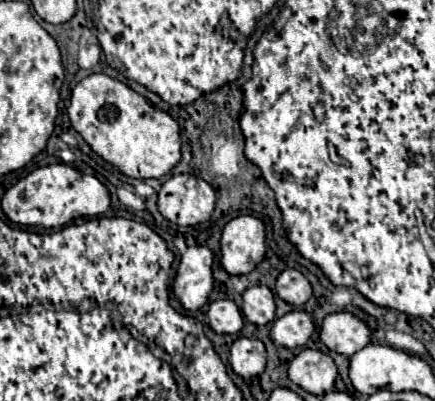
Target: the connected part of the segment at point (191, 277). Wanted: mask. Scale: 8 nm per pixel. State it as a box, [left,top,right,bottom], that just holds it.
[173,246,213,312]

